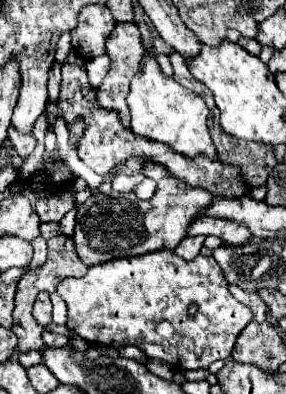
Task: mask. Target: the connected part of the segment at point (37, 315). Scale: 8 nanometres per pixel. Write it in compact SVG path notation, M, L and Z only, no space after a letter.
M40 293L36 297L36 303L34 303L34 319L42 327L48 327L52 323L52 303L50 303L48 293Z

